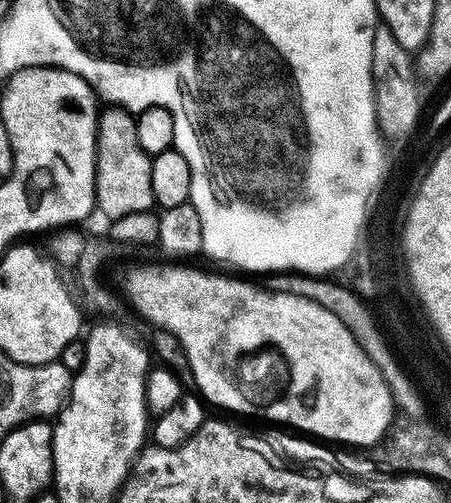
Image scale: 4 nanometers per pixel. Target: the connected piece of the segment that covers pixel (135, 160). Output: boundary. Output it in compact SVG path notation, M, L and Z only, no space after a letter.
M108 107L99 118L99 139L95 150L95 202L98 211L108 216L108 221L152 211L155 199L151 162L152 157L143 152L137 142L135 116L122 108Z

